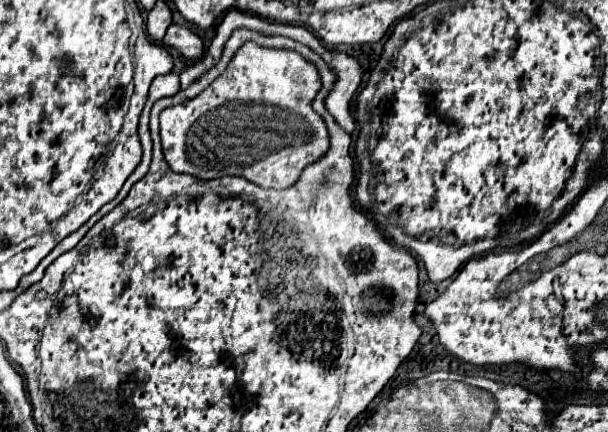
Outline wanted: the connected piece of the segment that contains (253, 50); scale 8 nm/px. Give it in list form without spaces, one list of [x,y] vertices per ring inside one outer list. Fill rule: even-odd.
[[[245,42],[231,58],[225,72],[217,76],[199,96],[161,112],[161,146],[165,162],[173,172],[189,174],[199,180],[233,174],[243,176],[261,188],[285,190],[299,180],[301,172],[309,164],[321,160],[329,150],[327,126],[311,106],[319,88],[321,78],[315,64],[309,64],[301,54]]]

